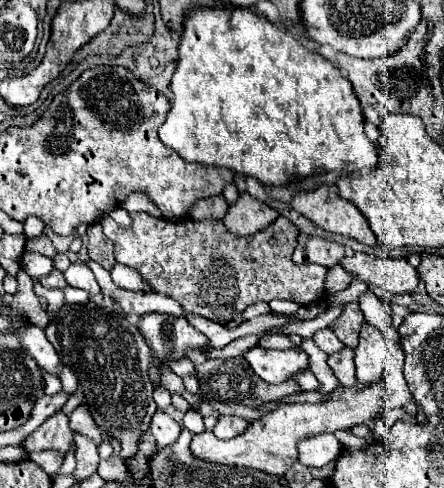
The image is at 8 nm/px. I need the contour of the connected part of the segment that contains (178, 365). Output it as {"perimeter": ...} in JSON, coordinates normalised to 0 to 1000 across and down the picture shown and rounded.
{"perimeter":[[[410,738],[410,742],[383,742],[383,758],[396,762],[401,770],[437,770],[441,775],[441,754],[428,738]]]}

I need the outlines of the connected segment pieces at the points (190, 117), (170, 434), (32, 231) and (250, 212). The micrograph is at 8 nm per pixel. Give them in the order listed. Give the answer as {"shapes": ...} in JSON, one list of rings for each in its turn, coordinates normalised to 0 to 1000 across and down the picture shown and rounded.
{"shapes":[[[[450,16],[446,25],[432,20],[428,33],[414,45],[414,66],[410,66],[410,86],[401,98],[401,131],[396,131],[396,148],[387,156],[387,209],[383,209],[383,225],[374,234],[369,254],[360,258],[356,275],[360,287],[387,303],[396,316],[405,316],[414,328],[423,332],[450,332],[464,340],[505,340],[518,344],[523,352],[550,357],[550,361],[568,361],[581,373],[599,377],[599,381],[640,381],[649,377],[649,369],[667,365],[667,361],[703,361],[703,357],[721,357],[721,352],[748,352],[761,348],[770,357],[784,352],[811,352],[820,344],[829,348],[851,348],[856,344],[856,328],[851,328],[851,307],[847,299],[824,283],[820,275],[820,238],[815,238],[815,221],[806,201],[797,197],[797,180],[788,172],[784,160],[770,156],[770,148],[761,143],[761,135],[743,123],[734,123],[730,115],[721,115],[707,102],[685,98],[676,86],[667,86],[662,78],[653,78],[649,70],[640,70],[626,53],[617,53],[613,45],[581,37],[577,29],[568,29],[563,20],[514,20],[514,16]]],[[[351,844],[342,852],[342,869],[338,869],[338,885],[356,910],[356,918],[369,918],[369,914],[383,914],[396,906],[396,898],[405,893],[405,869],[378,852],[374,844]]],[[[59,447],[59,451],[54,451],[54,480],[59,480],[59,488],[90,484],[95,471],[99,471],[95,451],[86,451],[86,447]]],[[[545,393],[532,406],[532,414],[514,426],[500,455],[514,463],[514,471],[523,480],[559,484],[559,480],[577,480],[577,475],[595,471],[622,447],[626,447],[626,434],[617,426],[608,426],[604,418],[563,402],[559,393]]]]}

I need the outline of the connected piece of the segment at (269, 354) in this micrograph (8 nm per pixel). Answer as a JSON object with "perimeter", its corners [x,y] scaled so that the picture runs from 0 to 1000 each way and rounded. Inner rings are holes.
{"perimeter":[[[568,709],[550,721],[550,734],[568,750],[568,758],[599,783],[608,787],[631,787],[649,779],[653,770],[698,754],[694,725],[671,709],[671,713],[590,713],[590,709]]]}

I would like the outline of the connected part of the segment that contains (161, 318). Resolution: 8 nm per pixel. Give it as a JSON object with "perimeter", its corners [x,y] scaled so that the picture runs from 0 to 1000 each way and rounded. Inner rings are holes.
{"perimeter":[[[338,639],[338,643],[324,643],[311,664],[315,664],[315,680],[320,680],[324,697],[329,697],[333,709],[342,713],[347,746],[336,752],[336,768],[342,777],[342,787],[351,787],[347,820],[351,820],[356,836],[369,840],[369,836],[383,832],[385,809],[369,791],[360,791],[360,775],[365,775],[365,770],[360,770],[358,754],[378,756],[378,742],[383,742],[383,738],[405,738],[405,734],[414,734],[428,717],[464,721],[464,717],[468,717],[468,693],[464,693],[455,680],[446,680],[437,668],[428,668],[414,648],[387,648],[387,643]]]}

